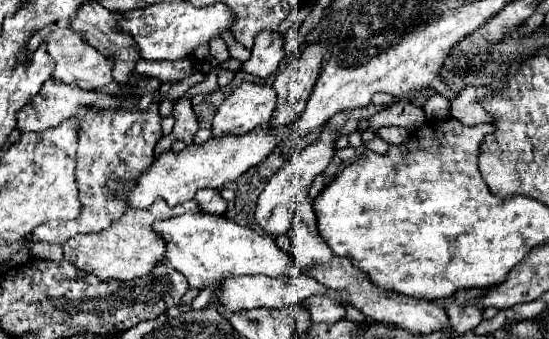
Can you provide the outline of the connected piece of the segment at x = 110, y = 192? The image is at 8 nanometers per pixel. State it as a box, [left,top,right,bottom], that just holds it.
[31,101,161,245]

